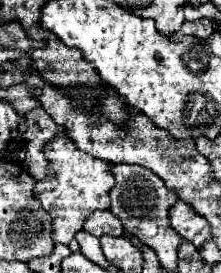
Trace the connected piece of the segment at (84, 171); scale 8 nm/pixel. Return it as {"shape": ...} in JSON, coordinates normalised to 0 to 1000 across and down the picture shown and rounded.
{"shape":[[[258,495],[204,531],[204,575],[222,590],[222,648],[158,663],[149,722],[231,788],[240,883],[312,890],[348,846],[376,839],[412,773],[493,766],[493,692],[520,678],[493,590],[394,575],[394,560],[339,546],[339,524],[303,495]]]}

